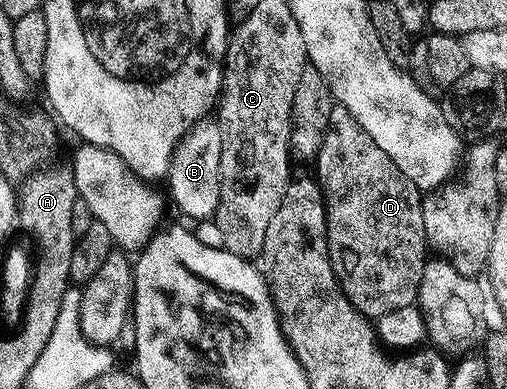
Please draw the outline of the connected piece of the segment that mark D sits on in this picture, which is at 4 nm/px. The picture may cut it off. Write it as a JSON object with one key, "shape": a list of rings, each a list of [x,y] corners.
{"shape":[[[333,104],[330,111],[328,130],[322,139],[314,168],[315,180],[324,196],[328,258],[346,299],[350,299],[352,306],[369,319],[379,319],[390,311],[416,305],[422,271],[430,257],[430,239],[424,233],[422,219],[422,190],[406,179],[406,175],[398,171],[394,159],[390,159],[390,155],[386,155],[386,151],[382,151],[366,131],[362,131],[362,123],[358,123],[346,107],[337,104]]]}

